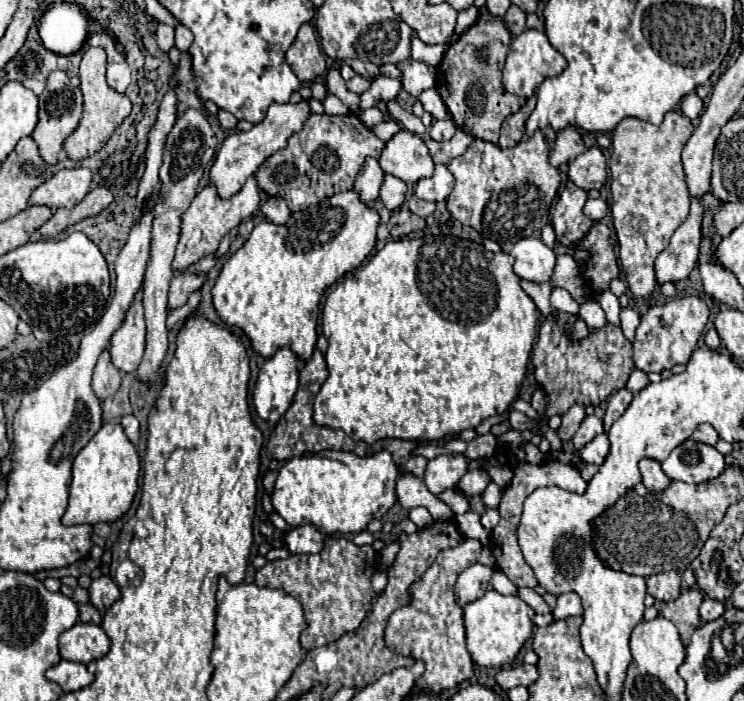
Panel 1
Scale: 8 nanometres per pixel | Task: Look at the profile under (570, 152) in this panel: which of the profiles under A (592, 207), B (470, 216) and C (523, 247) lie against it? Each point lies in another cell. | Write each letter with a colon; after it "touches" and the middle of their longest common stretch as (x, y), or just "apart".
A: apart
B: touches (548, 159)
C: apart

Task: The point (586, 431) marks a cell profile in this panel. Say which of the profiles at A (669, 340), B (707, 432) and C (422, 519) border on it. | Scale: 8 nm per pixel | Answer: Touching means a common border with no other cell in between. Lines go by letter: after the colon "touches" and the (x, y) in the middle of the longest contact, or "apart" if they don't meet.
A: apart
B: apart
C: apart

